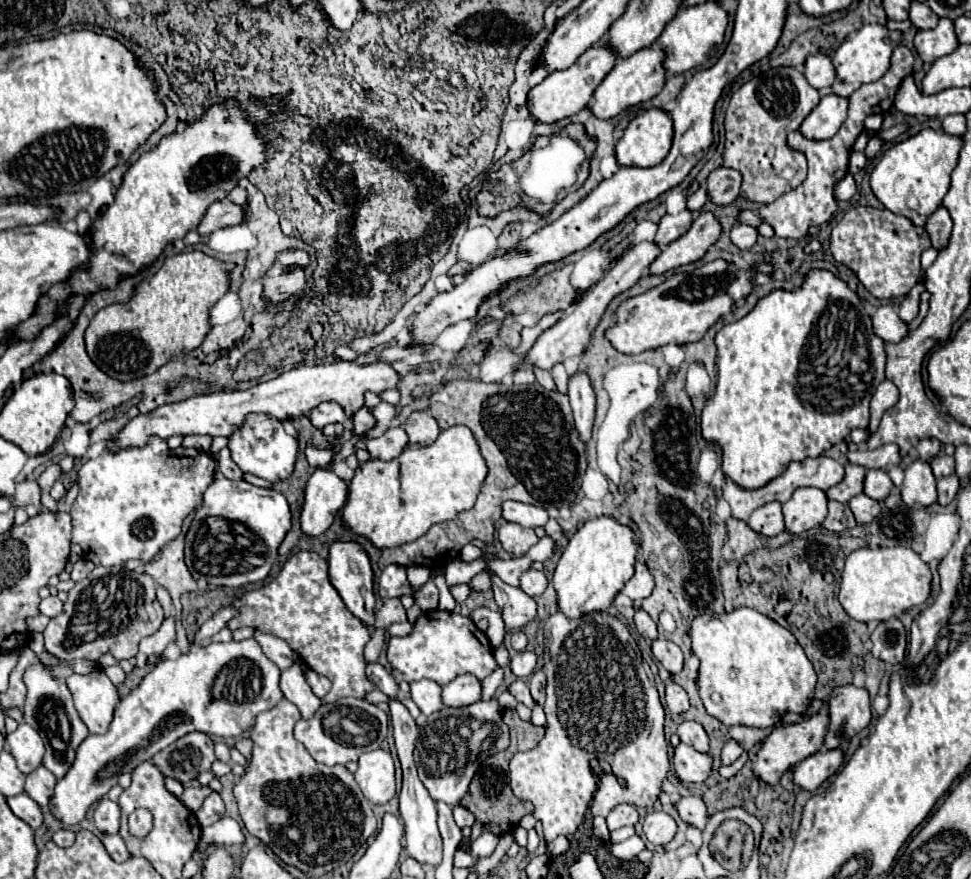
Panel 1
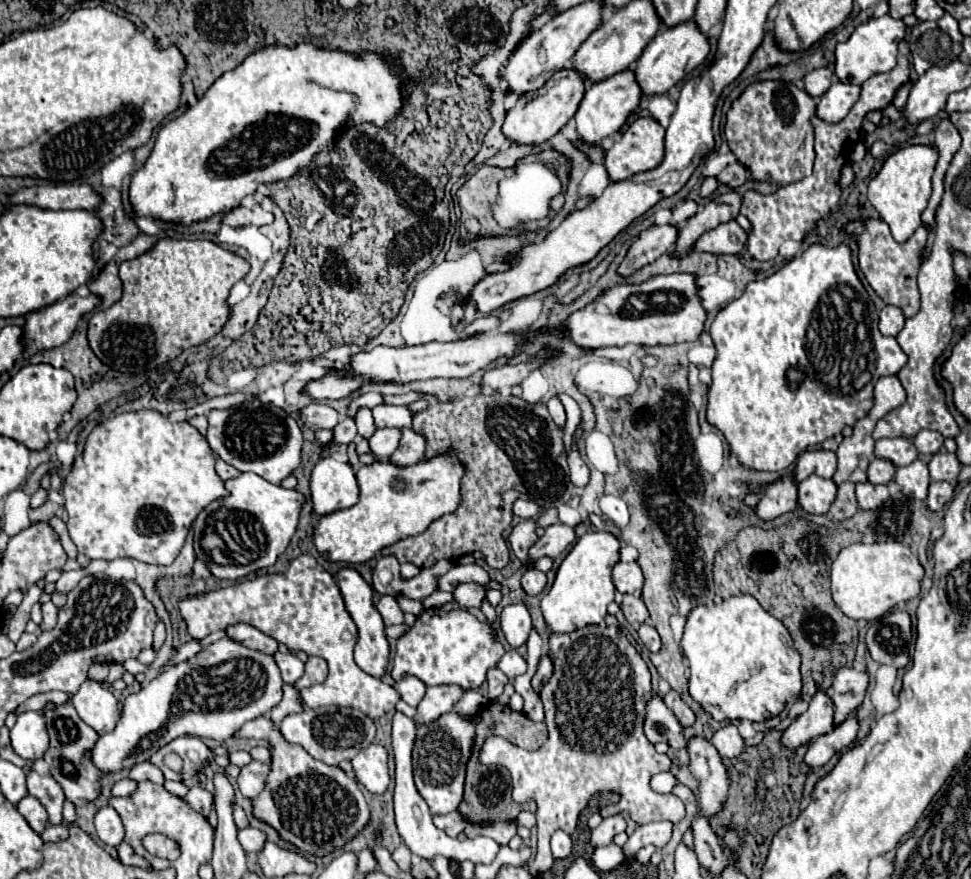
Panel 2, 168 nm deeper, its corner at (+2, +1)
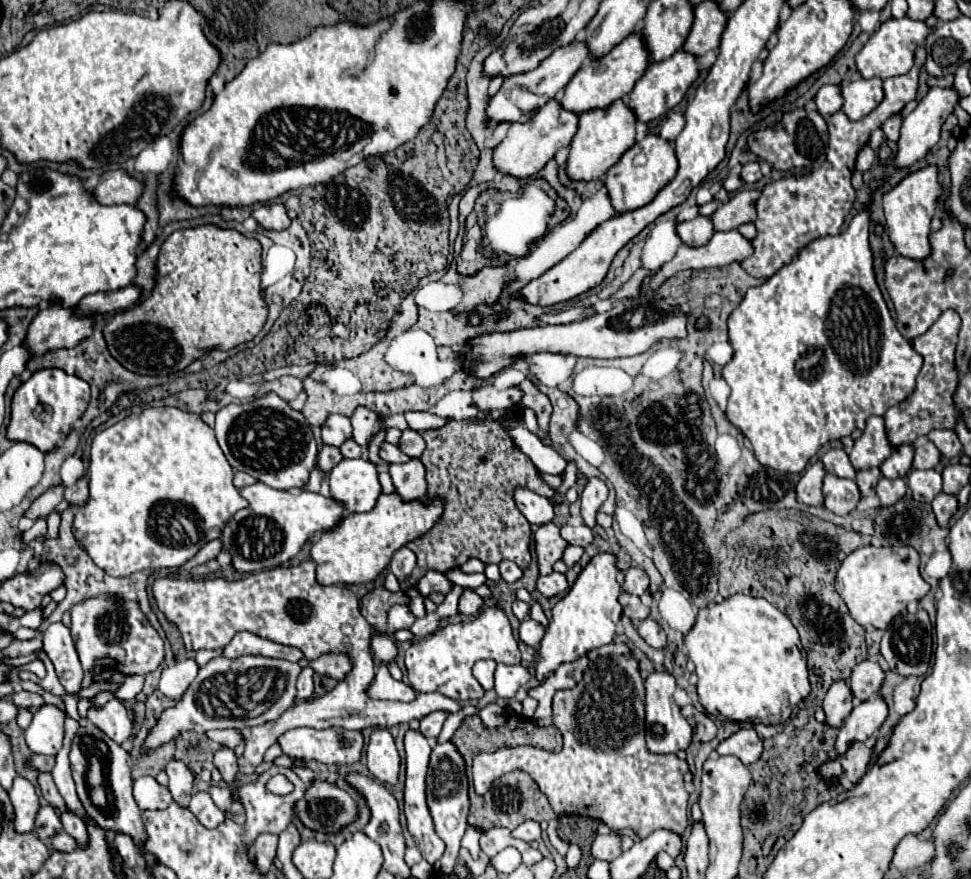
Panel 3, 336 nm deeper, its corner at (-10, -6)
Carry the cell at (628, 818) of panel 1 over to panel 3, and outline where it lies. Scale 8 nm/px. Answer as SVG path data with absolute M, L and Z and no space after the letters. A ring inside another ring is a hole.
M616 833L608 835L596 835L590 847L590 855L600 861L612 861L620 855L620 837Z

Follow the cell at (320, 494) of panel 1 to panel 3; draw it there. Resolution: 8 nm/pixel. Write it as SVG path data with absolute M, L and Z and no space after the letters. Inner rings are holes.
M342 459L330 471L330 489L350 513L370 511L382 493L376 465L364 459Z

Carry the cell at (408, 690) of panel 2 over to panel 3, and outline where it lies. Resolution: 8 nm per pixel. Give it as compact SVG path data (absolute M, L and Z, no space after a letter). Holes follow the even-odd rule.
M386 665L376 667L374 681L368 687L368 695L372 699L396 699L396 701L412 701L416 697L414 689L402 681L396 681Z

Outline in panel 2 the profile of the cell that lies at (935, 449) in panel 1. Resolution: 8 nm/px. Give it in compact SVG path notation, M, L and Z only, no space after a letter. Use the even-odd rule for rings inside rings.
M920 430L914 438L914 446L920 454L936 454L944 444L944 436L934 430Z

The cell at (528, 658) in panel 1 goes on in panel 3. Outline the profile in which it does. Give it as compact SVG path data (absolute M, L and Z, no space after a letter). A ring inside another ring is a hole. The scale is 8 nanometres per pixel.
M500 663L494 673L494 691L502 699L512 699L518 693L518 689L528 681L530 681L530 673L522 665L502 665Z

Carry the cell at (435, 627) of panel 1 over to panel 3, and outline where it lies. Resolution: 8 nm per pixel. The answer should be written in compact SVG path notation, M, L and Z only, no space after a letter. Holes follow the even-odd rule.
M492 605L480 611L472 621L456 623L454 627L444 627L440 633L412 641L406 651L406 671L410 685L416 693L438 691L460 703L476 701L484 695L484 689L472 675L472 665L478 659L494 659L496 663L518 665L520 649L514 639L508 615L500 605Z

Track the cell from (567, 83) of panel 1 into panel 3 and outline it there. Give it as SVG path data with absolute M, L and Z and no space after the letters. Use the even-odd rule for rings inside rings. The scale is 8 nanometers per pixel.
M552 99L542 109L538 109L530 121L510 125L506 137L494 149L494 155L492 155L494 167L500 173L516 177L516 179L532 177L556 155L558 149L570 145L570 141L576 133L576 127L578 127L578 115L562 109L560 103Z

